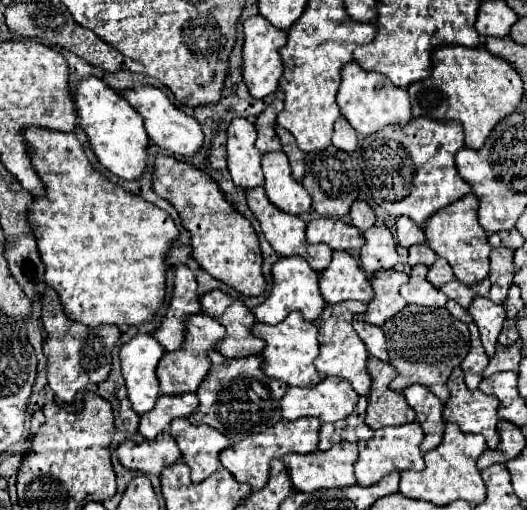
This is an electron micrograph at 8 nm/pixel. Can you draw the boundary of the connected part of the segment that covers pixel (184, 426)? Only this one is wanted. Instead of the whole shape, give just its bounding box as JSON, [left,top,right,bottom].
[169,418,231,482]

